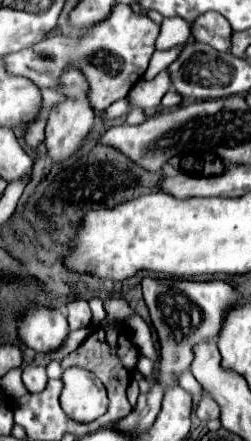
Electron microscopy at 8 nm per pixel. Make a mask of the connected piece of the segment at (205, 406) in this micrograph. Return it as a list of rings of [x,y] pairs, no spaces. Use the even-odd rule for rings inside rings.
[[[202,398],[196,408],[196,416],[200,420],[216,420],[220,418],[220,406],[212,398]]]

